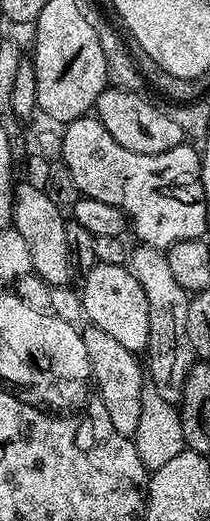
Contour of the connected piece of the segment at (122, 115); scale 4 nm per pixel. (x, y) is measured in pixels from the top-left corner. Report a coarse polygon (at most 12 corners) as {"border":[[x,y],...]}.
{"border":[[108,85],[94,117],[138,154],[184,145],[181,127],[143,94]]}

